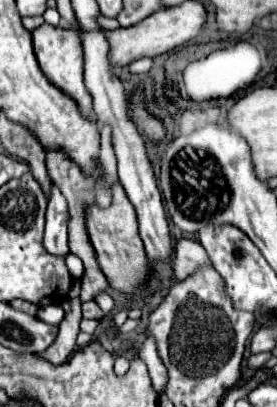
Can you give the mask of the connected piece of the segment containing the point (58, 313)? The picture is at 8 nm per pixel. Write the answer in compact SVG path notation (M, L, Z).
M45 306L45 308L39 308L37 318L41 318L47 324L59 324L63 320L63 308L61 306Z

